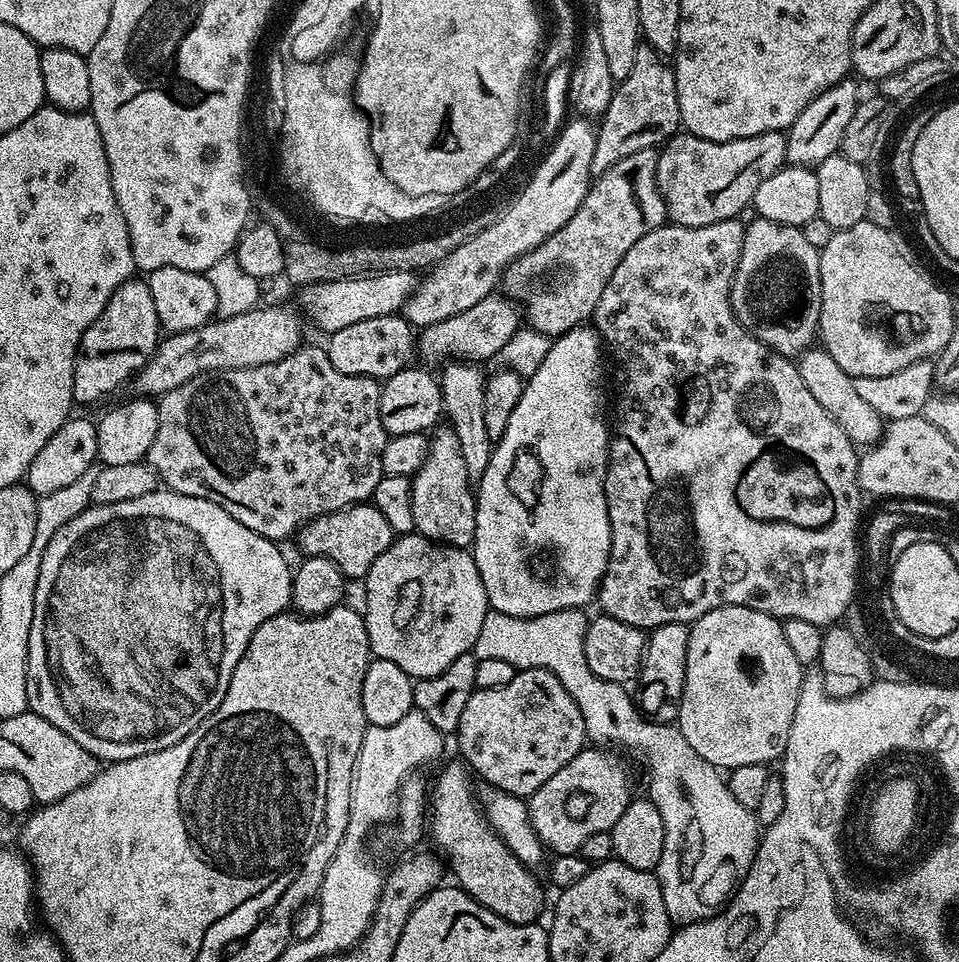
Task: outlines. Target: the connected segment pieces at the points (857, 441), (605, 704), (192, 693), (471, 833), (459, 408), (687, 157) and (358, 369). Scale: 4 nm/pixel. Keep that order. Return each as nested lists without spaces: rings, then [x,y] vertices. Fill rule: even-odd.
[[[813,346],[806,352],[800,353],[798,367],[802,374],[802,382],[806,382],[806,390],[814,394],[818,406],[842,426],[842,430],[851,438],[852,443],[857,446],[871,446],[880,439],[882,435],[882,421],[880,415],[873,410],[869,404],[854,391],[854,379],[830,358],[830,354],[823,347]]]
[[[578,608],[570,610],[554,610],[554,614],[542,614],[541,616],[507,616],[501,612],[488,611],[486,618],[482,618],[482,630],[478,630],[478,642],[474,642],[472,647],[472,655],[485,660],[486,658],[503,658],[504,661],[510,662],[510,666],[514,666],[517,670],[526,668],[541,668],[550,674],[554,674],[558,678],[558,682],[562,682],[562,686],[566,686],[566,694],[570,694],[570,698],[574,698],[574,702],[578,706],[578,710],[582,710],[582,718],[584,719],[584,731],[587,739],[592,742],[604,742],[600,740],[609,740],[612,744],[625,744],[632,752],[637,752],[644,759],[644,764],[648,767],[648,792],[647,799],[654,802],[654,806],[658,806],[658,814],[662,814],[662,822],[666,826],[666,842],[662,846],[662,858],[658,862],[655,875],[660,879],[660,889],[662,890],[662,902],[666,902],[666,914],[672,919],[673,925],[683,926],[693,924],[699,920],[709,920],[711,916],[717,916],[722,911],[725,904],[732,899],[734,893],[739,889],[740,884],[746,878],[746,874],[750,870],[750,866],[754,862],[754,854],[756,849],[760,847],[760,837],[762,835],[761,825],[756,822],[755,811],[746,806],[741,806],[735,800],[734,794],[730,794],[728,789],[728,781],[723,775],[712,765],[706,762],[698,753],[692,749],[690,742],[686,742],[686,738],[680,732],[679,727],[672,724],[658,724],[654,720],[649,720],[643,712],[640,711],[637,701],[630,695],[629,689],[618,682],[606,682],[602,678],[598,678],[590,670],[590,666],[586,666],[586,650],[584,649],[584,635],[588,629],[589,617],[583,616],[585,613]]]
[[[157,490],[142,498],[130,498],[130,502],[92,504],[78,518],[70,518],[62,530],[50,538],[42,554],[42,566],[38,570],[38,586],[34,590],[34,622],[30,622],[28,665],[26,666],[26,694],[28,707],[46,722],[58,726],[70,734],[82,750],[90,750],[97,761],[115,762],[138,758],[166,746],[174,746],[198,722],[202,722],[222,702],[226,686],[230,686],[230,674],[242,658],[254,630],[270,618],[280,615],[292,603],[293,569],[288,569],[288,560],[280,553],[281,545],[267,540],[262,534],[242,526],[238,518],[226,514],[222,506],[206,498],[190,498],[171,490]]]
[[[457,762],[448,764],[436,776],[436,781],[430,784],[430,836],[436,843],[435,851],[444,852],[443,859],[447,867],[456,875],[455,883],[470,898],[477,900],[486,910],[506,918],[506,922],[515,924],[534,924],[541,918],[540,911],[544,908],[544,892],[540,884],[535,880],[533,869],[528,868],[506,846],[502,838],[488,827],[488,821],[484,818],[484,809],[480,807],[477,793],[472,793],[472,780],[467,764]]]
[[[453,359],[439,369],[438,379],[442,390],[444,410],[443,419],[447,427],[458,434],[458,446],[462,449],[462,458],[466,461],[466,474],[469,480],[478,482],[486,474],[486,466],[492,457],[494,442],[486,434],[486,398],[484,397],[485,373],[480,373],[481,365],[467,360]]]
[[[767,132],[730,142],[710,142],[691,134],[671,136],[656,158],[656,185],[668,211],[667,219],[683,228],[735,220],[744,207],[751,205],[758,186],[785,167],[787,159],[788,138],[784,132]]]
[[[400,314],[366,318],[366,322],[354,322],[354,326],[346,326],[331,333],[327,340],[326,351],[330,362],[337,370],[342,370],[342,374],[369,376],[381,382],[413,363],[414,349],[418,344],[412,325]]]

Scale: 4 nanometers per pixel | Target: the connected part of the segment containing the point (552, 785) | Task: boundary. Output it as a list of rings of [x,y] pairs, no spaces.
[[[586,746],[554,778],[542,782],[526,803],[530,822],[544,844],[555,855],[577,854],[582,842],[593,834],[611,832],[622,818],[622,810],[634,798],[632,784],[628,781],[628,768],[612,752],[603,752],[603,747]]]

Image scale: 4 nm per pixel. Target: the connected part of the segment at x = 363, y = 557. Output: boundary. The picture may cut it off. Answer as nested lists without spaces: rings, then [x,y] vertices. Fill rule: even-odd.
[[[372,503],[354,504],[350,508],[343,508],[325,516],[319,516],[304,525],[298,533],[300,548],[305,557],[325,556],[330,562],[338,566],[340,573],[349,581],[363,581],[364,576],[374,566],[374,558],[382,554],[392,544],[394,533],[390,522],[386,522],[382,510],[378,510]]]

